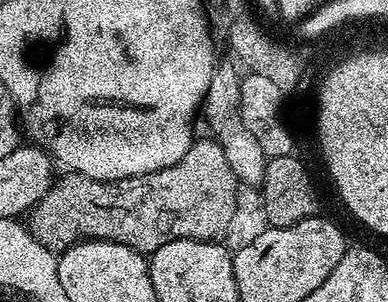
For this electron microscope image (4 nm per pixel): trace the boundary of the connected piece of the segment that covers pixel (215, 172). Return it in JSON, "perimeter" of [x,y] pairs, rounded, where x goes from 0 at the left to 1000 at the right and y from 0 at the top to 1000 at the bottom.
{"perimeter":[[[546,454],[508,457],[495,490],[469,520],[415,566],[366,573],[356,586],[307,593],[291,606],[255,606],[219,579],[165,573],[137,603],[134,623],[93,672],[67,725],[67,748],[106,818],[137,838],[168,831],[219,791],[271,791],[304,811],[325,811],[363,838],[389,838],[438,811],[438,798],[472,791],[531,791],[557,798],[603,709],[613,596],[582,533],[575,483]]]}

